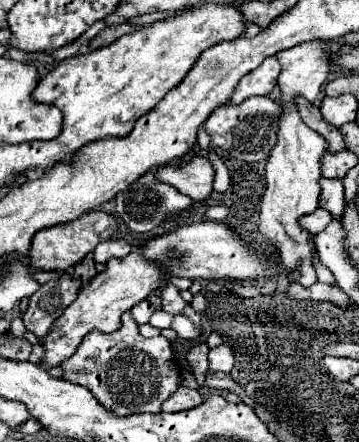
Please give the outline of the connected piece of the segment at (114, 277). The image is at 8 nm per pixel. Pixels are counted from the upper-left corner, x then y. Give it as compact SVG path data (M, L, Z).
M137 247L133 253L129 253L121 261L109 261L107 271L93 277L93 281L79 291L77 299L51 325L51 331L45 335L45 341L41 341L45 355L41 357L39 365L43 365L45 369L61 365L65 359L69 359L77 351L83 337L91 331L101 331L101 333L117 331L121 323L121 313L145 301L147 295L161 285L163 275L165 273L159 265L151 265L149 261L141 257L141 247Z

